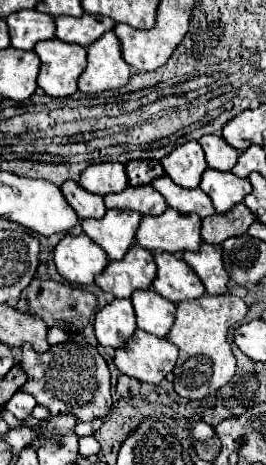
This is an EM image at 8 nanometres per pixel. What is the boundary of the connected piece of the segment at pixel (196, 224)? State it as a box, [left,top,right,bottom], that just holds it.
[135,208,203,252]

